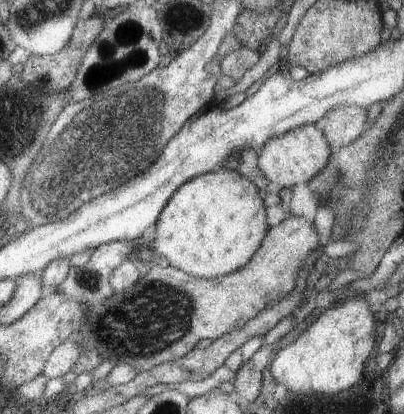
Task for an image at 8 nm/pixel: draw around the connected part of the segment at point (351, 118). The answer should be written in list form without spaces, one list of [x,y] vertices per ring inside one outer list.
[[[340,104],[328,110],[322,122],[316,122],[315,127],[321,130],[330,148],[346,146],[367,129],[366,109]]]

